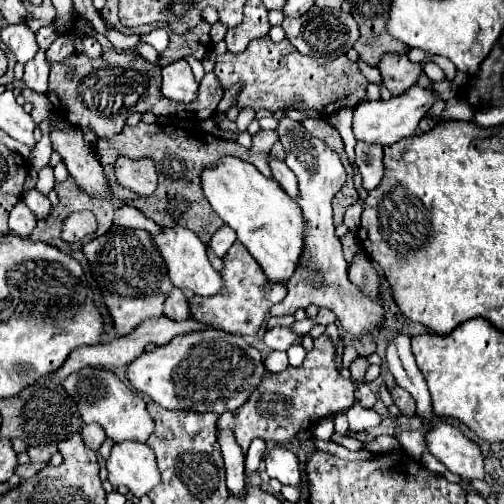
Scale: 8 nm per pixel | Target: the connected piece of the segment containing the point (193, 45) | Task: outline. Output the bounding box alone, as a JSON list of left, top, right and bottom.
[160,22,210,66]

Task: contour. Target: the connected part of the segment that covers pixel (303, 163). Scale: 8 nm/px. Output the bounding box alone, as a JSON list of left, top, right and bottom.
[270,118,384,336]

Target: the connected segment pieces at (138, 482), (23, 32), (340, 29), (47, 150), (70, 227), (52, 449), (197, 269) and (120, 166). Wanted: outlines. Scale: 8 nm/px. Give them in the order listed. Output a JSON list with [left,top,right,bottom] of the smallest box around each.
[[106,442,160,498],[2,24,40,64],[282,8,358,64],[29,119,53,172],[62,210,98,242],[28,444,56,464],[152,228,224,296],[116,156,158,196]]

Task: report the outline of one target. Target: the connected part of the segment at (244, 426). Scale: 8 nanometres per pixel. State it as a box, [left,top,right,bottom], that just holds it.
[218,334,356,450]

